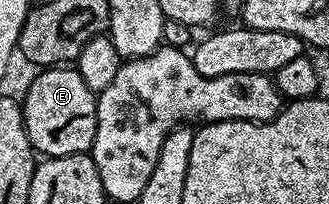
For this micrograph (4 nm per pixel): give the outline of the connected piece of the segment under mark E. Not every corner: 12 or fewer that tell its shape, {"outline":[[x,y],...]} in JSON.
{"outline":[[74,66],[43,68],[21,101],[35,153],[89,153],[96,93]]}

